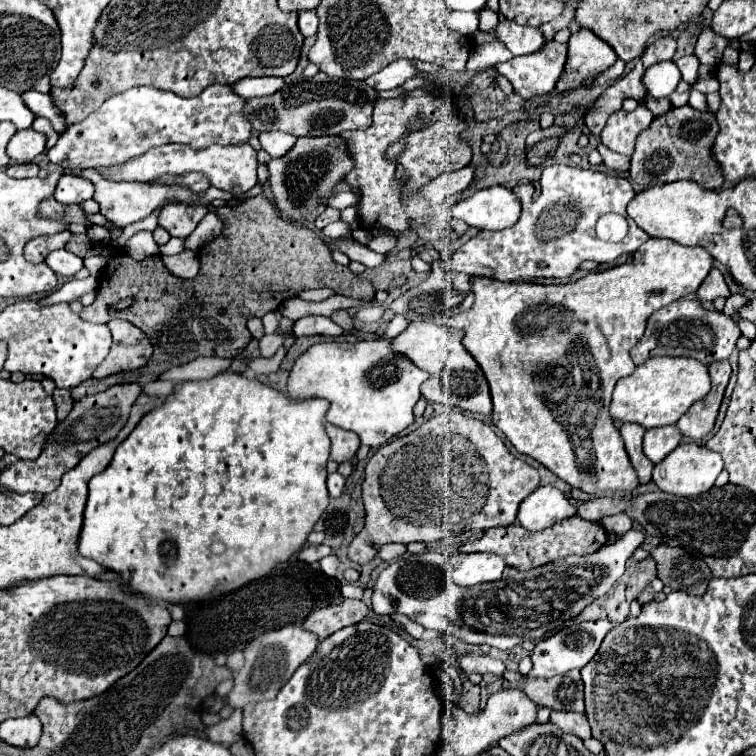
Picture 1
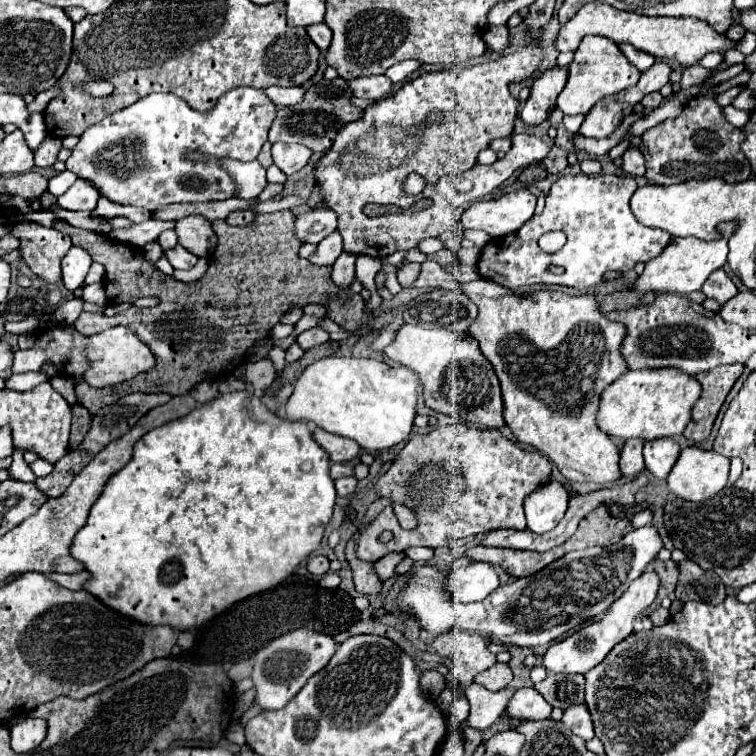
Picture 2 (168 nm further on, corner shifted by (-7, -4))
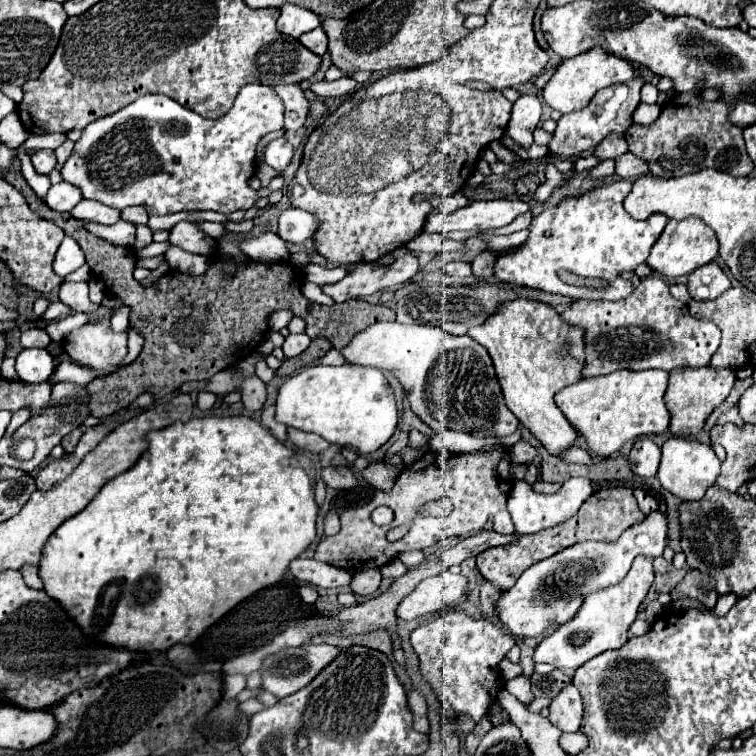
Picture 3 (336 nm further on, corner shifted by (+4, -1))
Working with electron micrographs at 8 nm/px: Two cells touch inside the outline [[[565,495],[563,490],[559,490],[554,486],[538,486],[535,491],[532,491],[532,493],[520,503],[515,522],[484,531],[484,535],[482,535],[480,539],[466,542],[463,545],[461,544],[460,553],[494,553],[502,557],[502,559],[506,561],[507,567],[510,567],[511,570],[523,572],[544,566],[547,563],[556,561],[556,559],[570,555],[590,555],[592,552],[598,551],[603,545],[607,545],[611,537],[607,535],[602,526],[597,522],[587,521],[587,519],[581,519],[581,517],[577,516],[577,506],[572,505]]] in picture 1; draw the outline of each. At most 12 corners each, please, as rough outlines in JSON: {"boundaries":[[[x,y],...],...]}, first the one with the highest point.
{"boundaries":[[[554,486],[520,503],[517,523],[541,531],[577,516]],[[571,517],[541,531],[517,521],[484,531],[460,553],[488,552],[528,571],[590,555],[611,537]]]}

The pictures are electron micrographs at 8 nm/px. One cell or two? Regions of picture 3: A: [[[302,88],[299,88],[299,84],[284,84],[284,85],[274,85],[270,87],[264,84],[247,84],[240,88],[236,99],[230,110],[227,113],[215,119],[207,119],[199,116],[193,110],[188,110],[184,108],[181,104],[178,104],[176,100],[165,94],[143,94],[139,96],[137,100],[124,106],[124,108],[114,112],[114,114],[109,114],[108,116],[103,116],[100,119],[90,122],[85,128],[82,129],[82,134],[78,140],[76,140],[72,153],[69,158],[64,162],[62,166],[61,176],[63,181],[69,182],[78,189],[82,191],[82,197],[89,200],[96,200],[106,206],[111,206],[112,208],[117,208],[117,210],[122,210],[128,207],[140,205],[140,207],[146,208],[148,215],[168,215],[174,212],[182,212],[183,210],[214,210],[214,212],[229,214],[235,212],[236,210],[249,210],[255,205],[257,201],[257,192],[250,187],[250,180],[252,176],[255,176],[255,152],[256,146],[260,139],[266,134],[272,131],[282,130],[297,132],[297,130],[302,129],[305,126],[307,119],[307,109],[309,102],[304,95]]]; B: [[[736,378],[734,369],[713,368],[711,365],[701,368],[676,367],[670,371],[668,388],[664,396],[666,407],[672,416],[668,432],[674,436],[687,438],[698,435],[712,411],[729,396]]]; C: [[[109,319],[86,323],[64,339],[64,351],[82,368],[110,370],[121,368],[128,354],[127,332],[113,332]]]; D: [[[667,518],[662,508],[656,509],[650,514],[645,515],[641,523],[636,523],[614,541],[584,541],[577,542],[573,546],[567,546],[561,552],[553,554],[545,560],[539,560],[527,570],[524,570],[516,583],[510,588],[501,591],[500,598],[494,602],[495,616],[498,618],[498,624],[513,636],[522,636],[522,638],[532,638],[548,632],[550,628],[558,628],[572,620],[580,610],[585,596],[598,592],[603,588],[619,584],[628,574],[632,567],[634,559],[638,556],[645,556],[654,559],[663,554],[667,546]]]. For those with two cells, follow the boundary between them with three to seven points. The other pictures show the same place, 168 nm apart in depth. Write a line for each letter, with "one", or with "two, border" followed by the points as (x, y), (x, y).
A: two, border (273, 87), (273, 91), (283, 106), (284, 127)
B: one
C: one
D: one

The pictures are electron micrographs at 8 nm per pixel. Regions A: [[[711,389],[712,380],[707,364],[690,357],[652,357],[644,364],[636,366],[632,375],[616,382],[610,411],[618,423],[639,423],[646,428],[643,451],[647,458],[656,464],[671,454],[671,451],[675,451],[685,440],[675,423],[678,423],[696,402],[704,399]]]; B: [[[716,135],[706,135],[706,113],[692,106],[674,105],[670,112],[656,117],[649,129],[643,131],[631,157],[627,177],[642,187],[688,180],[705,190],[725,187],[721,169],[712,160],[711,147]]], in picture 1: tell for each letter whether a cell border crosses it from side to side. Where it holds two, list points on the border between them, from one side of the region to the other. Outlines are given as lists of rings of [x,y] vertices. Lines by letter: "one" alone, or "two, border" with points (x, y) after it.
A: two, border (674, 424), (656, 426), (646, 430)
B: one

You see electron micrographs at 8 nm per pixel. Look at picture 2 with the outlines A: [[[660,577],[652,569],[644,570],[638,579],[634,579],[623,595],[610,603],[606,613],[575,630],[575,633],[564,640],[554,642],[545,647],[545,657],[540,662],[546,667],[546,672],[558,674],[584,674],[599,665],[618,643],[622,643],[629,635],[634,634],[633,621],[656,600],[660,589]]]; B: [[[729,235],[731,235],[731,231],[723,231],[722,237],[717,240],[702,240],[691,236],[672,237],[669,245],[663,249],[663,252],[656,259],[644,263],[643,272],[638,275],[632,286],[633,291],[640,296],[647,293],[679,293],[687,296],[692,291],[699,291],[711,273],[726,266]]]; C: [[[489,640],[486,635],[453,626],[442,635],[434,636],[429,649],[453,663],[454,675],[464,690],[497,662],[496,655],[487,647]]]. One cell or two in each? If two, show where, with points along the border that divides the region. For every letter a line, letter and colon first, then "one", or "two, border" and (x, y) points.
A: one
B: one
C: one

